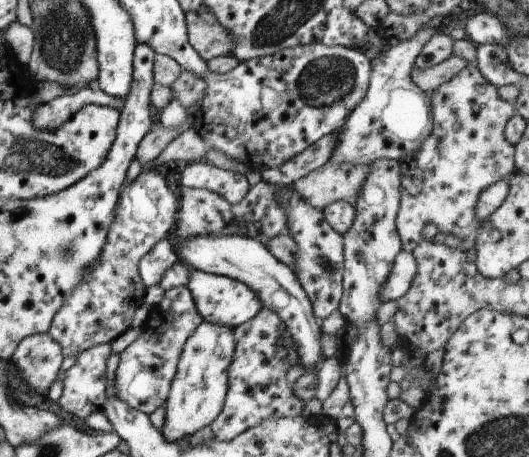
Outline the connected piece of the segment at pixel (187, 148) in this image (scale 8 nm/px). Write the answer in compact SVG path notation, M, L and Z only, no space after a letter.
M188 127L164 147L160 155L153 160L152 165L157 166L166 161L179 161L180 166L191 162L204 161L207 150L197 131Z

